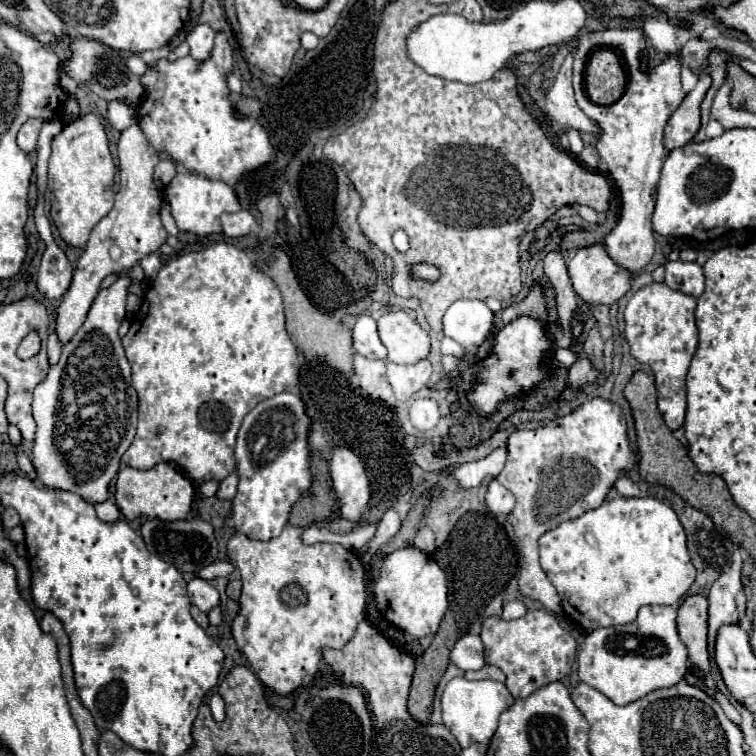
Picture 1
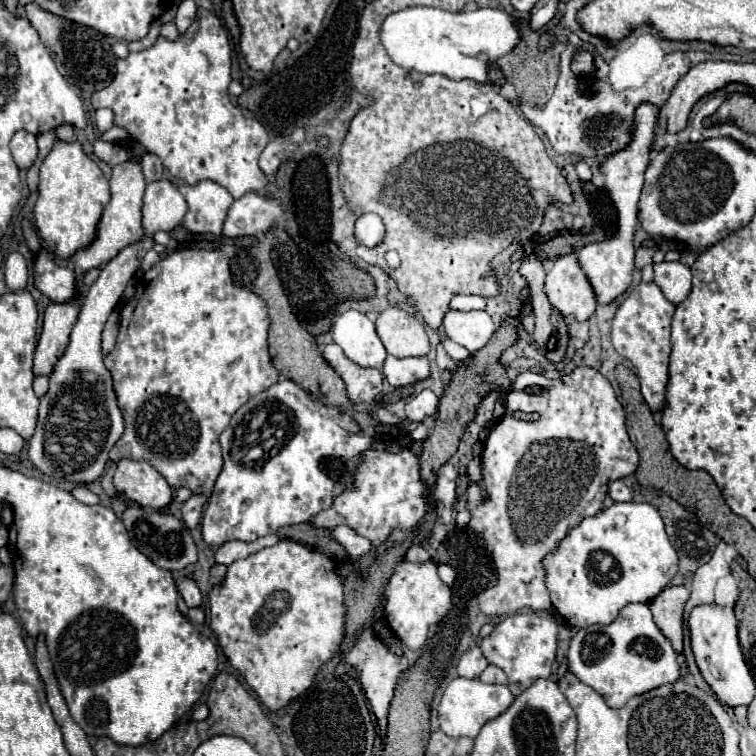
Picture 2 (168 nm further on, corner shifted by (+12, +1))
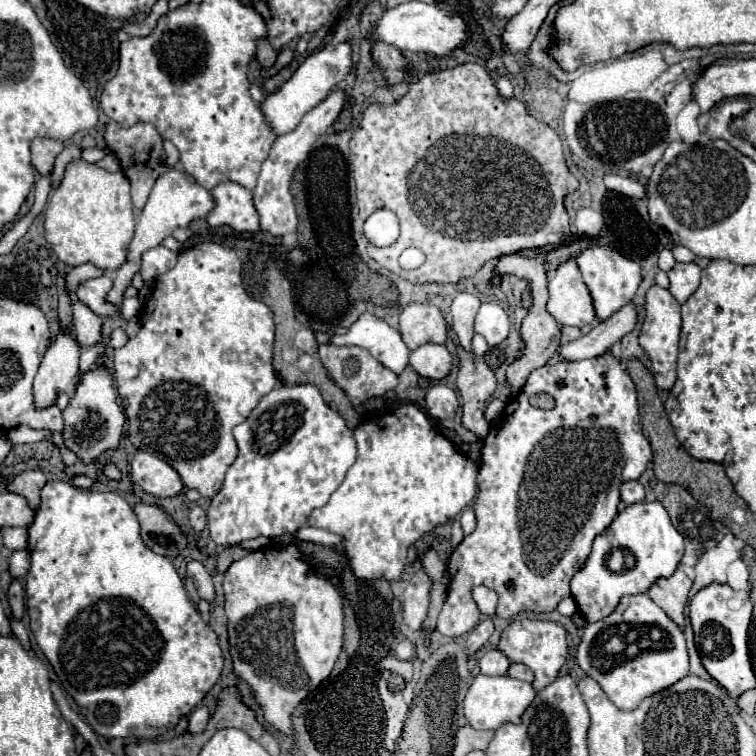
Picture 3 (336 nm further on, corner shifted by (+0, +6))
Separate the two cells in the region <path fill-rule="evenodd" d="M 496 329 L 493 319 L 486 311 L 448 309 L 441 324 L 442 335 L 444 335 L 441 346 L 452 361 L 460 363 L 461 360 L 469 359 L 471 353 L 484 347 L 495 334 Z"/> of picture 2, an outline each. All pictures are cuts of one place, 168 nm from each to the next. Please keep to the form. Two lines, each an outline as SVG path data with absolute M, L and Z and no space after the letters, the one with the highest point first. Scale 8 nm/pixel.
M448 309L442 319L442 335L467 348L478 351L495 334L496 326L486 311Z
M446 337L441 340L441 346L444 347L447 356L454 362L460 363L461 360L469 359L469 356L471 356L471 352L467 348Z

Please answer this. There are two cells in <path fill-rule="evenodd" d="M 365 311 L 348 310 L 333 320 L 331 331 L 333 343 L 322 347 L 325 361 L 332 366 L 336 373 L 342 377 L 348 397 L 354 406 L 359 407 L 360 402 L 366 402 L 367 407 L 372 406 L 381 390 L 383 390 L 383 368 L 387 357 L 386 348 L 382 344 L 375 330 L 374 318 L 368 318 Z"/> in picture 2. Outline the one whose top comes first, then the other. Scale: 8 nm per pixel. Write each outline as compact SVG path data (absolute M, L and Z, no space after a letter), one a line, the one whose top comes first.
M348 310L334 319L333 343L359 366L381 370L387 357L386 348L376 333L374 318L364 313L364 310Z
M335 343L322 347L322 351L325 361L342 377L354 406L359 407L360 402L366 402L367 407L372 406L383 390L382 371L352 362Z

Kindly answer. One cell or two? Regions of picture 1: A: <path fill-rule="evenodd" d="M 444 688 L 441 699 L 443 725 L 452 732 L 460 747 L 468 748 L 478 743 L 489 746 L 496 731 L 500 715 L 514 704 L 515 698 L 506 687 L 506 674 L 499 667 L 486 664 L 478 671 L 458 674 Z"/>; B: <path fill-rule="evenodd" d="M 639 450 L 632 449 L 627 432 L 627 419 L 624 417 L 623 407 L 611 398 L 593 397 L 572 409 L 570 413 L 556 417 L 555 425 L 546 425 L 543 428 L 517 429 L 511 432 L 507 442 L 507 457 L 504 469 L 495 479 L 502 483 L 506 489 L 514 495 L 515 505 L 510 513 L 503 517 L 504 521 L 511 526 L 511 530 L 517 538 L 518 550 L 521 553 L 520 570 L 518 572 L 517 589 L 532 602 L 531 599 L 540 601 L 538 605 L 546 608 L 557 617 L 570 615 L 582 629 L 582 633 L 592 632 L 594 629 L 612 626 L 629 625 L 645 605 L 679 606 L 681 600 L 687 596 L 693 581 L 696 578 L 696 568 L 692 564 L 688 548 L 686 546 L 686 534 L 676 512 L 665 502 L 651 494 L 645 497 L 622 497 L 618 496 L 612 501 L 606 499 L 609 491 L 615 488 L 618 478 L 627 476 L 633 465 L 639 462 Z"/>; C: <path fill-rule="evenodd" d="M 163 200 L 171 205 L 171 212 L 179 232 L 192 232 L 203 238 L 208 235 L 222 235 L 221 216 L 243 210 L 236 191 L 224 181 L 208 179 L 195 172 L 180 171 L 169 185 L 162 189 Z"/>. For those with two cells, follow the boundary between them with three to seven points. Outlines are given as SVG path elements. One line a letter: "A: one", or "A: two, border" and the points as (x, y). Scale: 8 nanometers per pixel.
A: two, border (462, 674), (469, 679), (489, 678), (504, 683)
B: two, border (607, 500), (592, 510), (548, 530), (538, 540), (539, 565), (560, 597), (564, 616)
C: one

